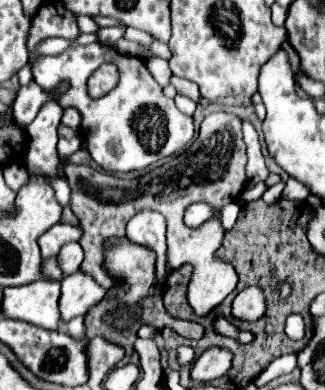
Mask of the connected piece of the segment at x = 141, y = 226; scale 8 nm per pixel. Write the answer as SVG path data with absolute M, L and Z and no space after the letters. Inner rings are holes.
M143 210L137 216L133 216L127 224L127 238L135 244L141 244L145 248L155 250L156 279L159 287L164 284L166 267L166 221L159 212Z

